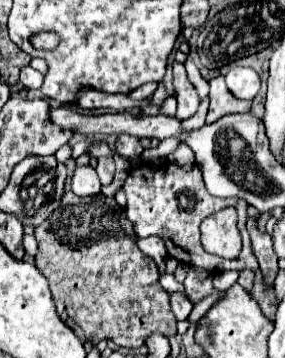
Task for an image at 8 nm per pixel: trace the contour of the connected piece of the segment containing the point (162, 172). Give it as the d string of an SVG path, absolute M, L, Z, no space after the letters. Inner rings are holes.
M142 162L130 170L122 190L126 194L126 214L128 214L130 222L134 224L136 236L140 236L140 238L160 236L168 248L168 256L172 256L180 262L190 262L192 266L204 268L208 272L220 272L220 270L232 270L232 268L258 270L258 262L254 258L254 252L250 246L250 236L246 230L246 220L248 220L246 200L210 196L210 192L206 190L206 186L202 182L202 172L198 170L196 164L176 166L170 162L164 162L164 164ZM224 206L234 206L238 210L238 230L242 234L242 252L234 260L226 260L226 258L208 254L200 242L200 230L198 230L200 222Z

